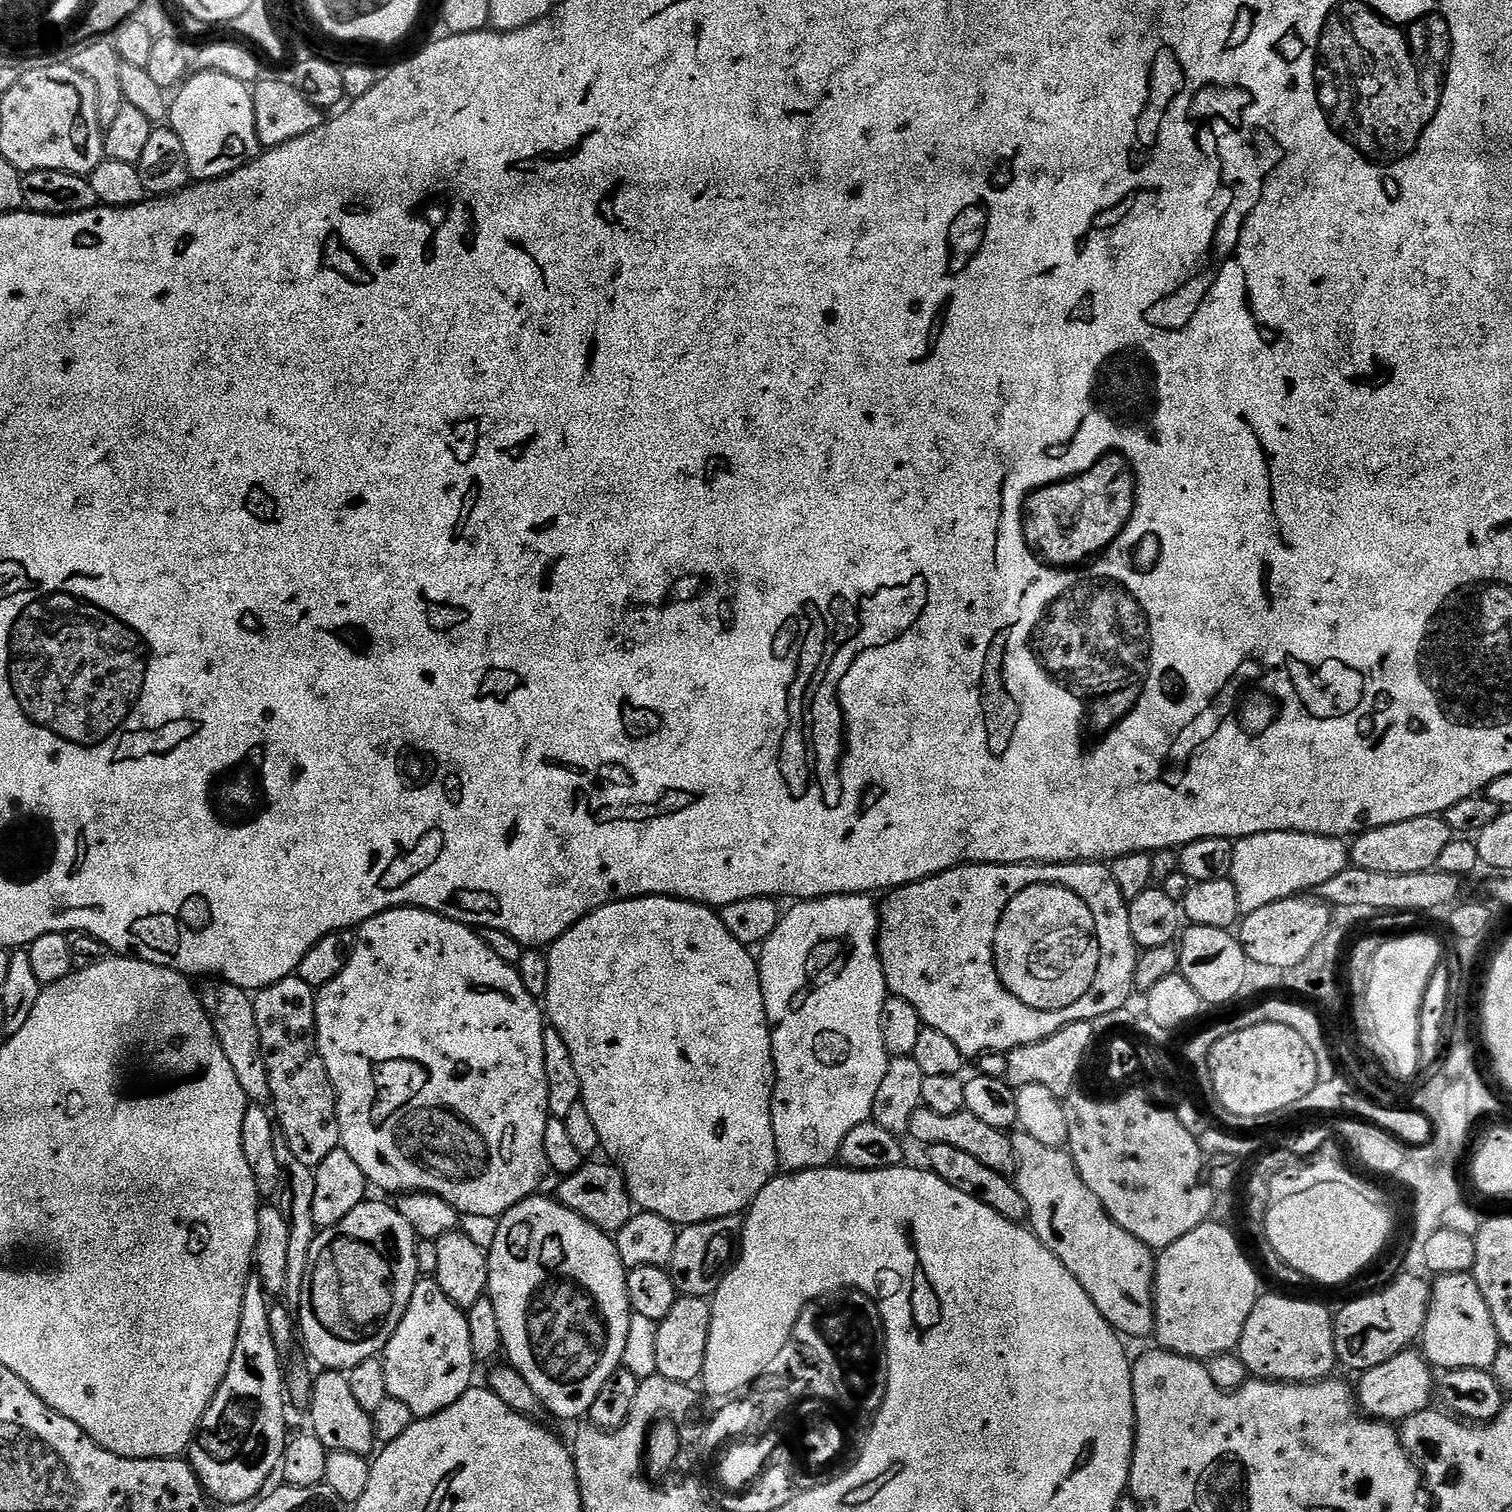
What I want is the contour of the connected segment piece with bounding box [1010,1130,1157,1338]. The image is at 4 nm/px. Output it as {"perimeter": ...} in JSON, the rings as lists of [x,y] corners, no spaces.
{"perimeter":[[[1022,1130],[1010,1136],[1016,1155],[1017,1190],[1026,1198],[1028,1220],[1033,1232],[1078,1278],[1094,1306],[1121,1337],[1153,1335],[1156,1327],[1154,1285],[1157,1257],[1134,1234],[1122,1230],[1098,1202],[1094,1190],[1082,1182],[1076,1164],[1064,1148],[1042,1146]]]}

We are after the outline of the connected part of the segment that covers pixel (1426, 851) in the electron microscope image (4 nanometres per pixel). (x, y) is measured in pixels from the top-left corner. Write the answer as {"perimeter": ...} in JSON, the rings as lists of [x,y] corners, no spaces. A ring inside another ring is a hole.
{"perimeter":[[[1443,815],[1410,818],[1406,822],[1394,822],[1390,826],[1378,826],[1368,832],[1359,833],[1350,844],[1350,860],[1353,865],[1362,870],[1374,870],[1378,874],[1418,874],[1431,872],[1435,869],[1438,857],[1446,847],[1446,842],[1454,838],[1454,833],[1445,822]]]}

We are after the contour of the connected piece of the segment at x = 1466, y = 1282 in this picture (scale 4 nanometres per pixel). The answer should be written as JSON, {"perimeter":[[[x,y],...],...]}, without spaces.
{"perimeter":[[[1471,1274],[1436,1276],[1430,1287],[1432,1300],[1428,1304],[1428,1317],[1422,1333],[1424,1359],[1436,1370],[1491,1369],[1494,1354],[1498,1354],[1502,1345],[1490,1314],[1490,1306],[1486,1306],[1476,1279]]]}

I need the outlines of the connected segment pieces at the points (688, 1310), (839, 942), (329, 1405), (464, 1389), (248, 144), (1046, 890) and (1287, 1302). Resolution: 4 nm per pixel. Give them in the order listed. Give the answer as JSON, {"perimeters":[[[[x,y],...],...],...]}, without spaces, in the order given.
{"perimeters":[[[[677,1295],[673,1309],[666,1318],[656,1325],[658,1342],[654,1358],[656,1371],[662,1378],[679,1384],[695,1385],[704,1375],[706,1366],[706,1346],[710,1342],[710,1322],[712,1306],[705,1297]]],[[[871,895],[866,896],[827,896],[826,898],[818,898],[817,900],[801,900],[791,905],[792,909],[785,911],[780,917],[778,926],[774,930],[774,934],[770,934],[770,938],[765,940],[758,952],[758,963],[760,965],[760,985],[762,986],[762,998],[766,1006],[766,1014],[768,1015],[767,1025],[772,1029],[772,1057],[776,1063],[776,1089],[772,1095],[772,1125],[774,1126],[774,1142],[776,1143],[776,1159],[781,1169],[788,1172],[804,1172],[807,1168],[827,1168],[839,1157],[842,1142],[846,1142],[846,1134],[850,1134],[850,1130],[854,1130],[854,1126],[862,1126],[862,1122],[866,1122],[872,1118],[874,1110],[874,1098],[878,1095],[878,1086],[882,1086],[882,1078],[886,1078],[886,1070],[888,1069],[888,1061],[890,1059],[886,1050],[886,1042],[882,1042],[882,1006],[888,1001],[890,995],[888,991],[888,983],[884,977],[882,970],[882,962],[880,961],[880,950],[878,947],[878,933],[880,930],[880,910],[877,901]]],[[[324,1370],[319,1374],[321,1376],[317,1375],[312,1382],[310,1403],[310,1411],[312,1410],[311,1435],[318,1437],[322,1442],[322,1446],[326,1446],[329,1452],[345,1452],[346,1454],[371,1457],[378,1444],[376,1435],[374,1434],[372,1418],[366,1410],[362,1410],[362,1406],[358,1406],[358,1402],[354,1399],[354,1393],[350,1391],[350,1382],[347,1375],[343,1372],[333,1372],[331,1370]]],[[[421,1279],[406,1306],[406,1314],[402,1314],[402,1322],[398,1322],[398,1330],[384,1347],[382,1359],[388,1394],[398,1402],[406,1402],[413,1417],[433,1416],[446,1410],[446,1406],[454,1406],[473,1387],[472,1367],[478,1364],[471,1352],[465,1309],[450,1302],[435,1279]]],[[[200,70],[179,85],[176,94],[170,100],[170,127],[178,134],[182,150],[186,150],[186,162],[193,181],[216,180],[220,176],[229,176],[234,170],[256,159],[262,145],[256,133],[254,102],[249,85],[238,82],[238,78],[230,78],[230,74]]],[[[1032,884],[1006,906],[994,934],[994,958],[1002,986],[1018,1002],[1043,1012],[1074,1006],[1100,973],[1094,914],[1060,884]]],[[[1261,1294],[1256,1299],[1250,1318],[1246,1318],[1246,1330],[1242,1330],[1238,1355],[1249,1373],[1261,1380],[1283,1380],[1294,1384],[1311,1384],[1314,1380],[1326,1380],[1338,1368],[1336,1347],[1334,1346],[1333,1313],[1327,1312],[1312,1300],[1295,1300],[1292,1296],[1268,1296]]]]}

